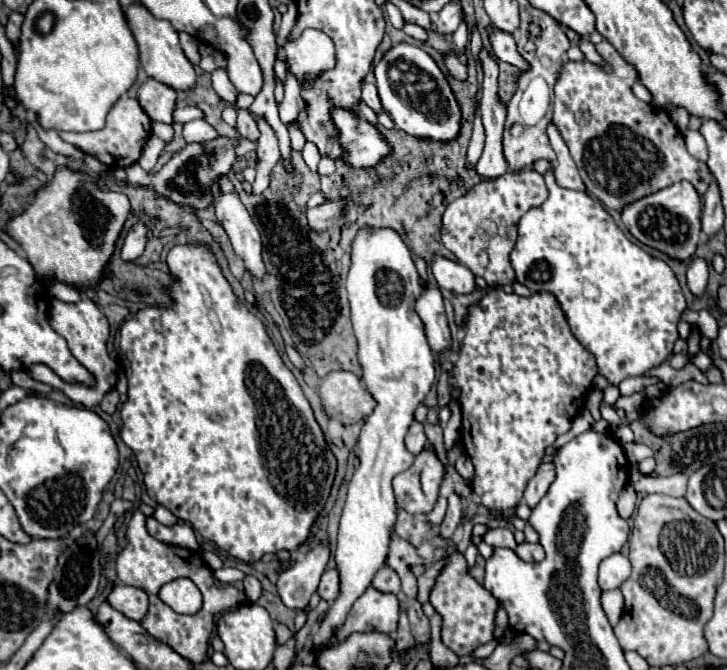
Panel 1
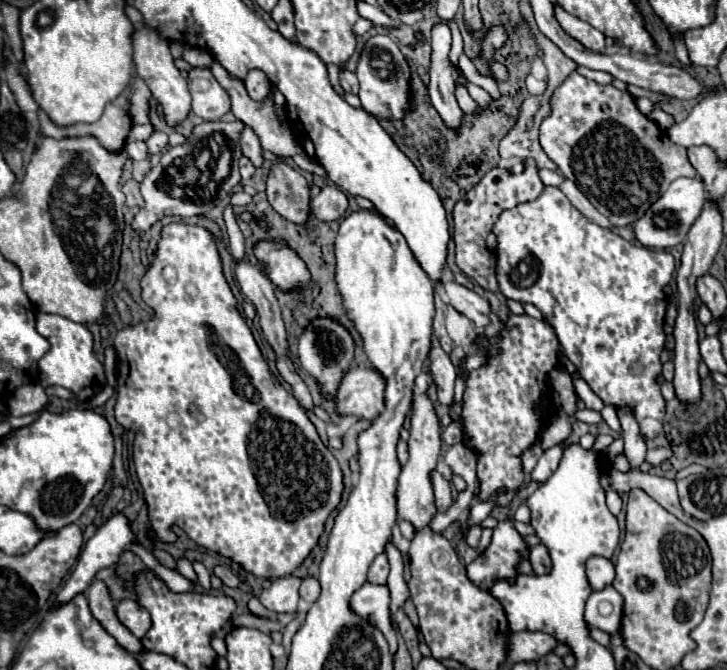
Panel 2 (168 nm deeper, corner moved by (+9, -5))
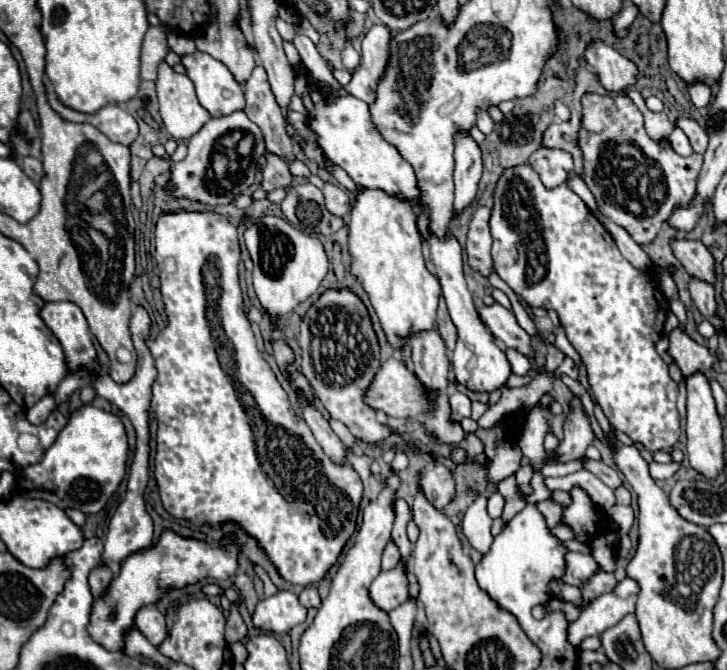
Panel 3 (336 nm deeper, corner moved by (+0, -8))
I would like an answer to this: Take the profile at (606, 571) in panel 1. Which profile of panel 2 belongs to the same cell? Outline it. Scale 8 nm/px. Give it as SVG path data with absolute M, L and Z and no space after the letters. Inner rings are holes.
M594 556L594 558L590 558L586 562L586 574L588 574L588 580L590 580L592 588L598 590L598 588L604 588L606 584L612 584L612 580L614 580L614 566L612 566L610 560Z

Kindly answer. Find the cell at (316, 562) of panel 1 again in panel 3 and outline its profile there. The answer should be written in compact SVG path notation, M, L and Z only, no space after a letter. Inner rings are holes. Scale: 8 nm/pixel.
M279 591L273 597L267 597L257 603L253 613L255 627L263 631L287 633L295 625L303 623L307 609L299 603L299 597L293 591Z

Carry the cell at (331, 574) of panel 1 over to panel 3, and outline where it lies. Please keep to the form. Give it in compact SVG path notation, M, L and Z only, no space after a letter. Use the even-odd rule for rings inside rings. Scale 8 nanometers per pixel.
M309 585L305 587L301 593L299 593L299 601L309 609L309 607L319 607L321 605L321 597L319 597L319 591L315 585Z

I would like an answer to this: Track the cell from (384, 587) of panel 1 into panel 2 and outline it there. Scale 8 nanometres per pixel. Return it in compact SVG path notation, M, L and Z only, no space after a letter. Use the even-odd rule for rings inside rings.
M378 554L370 566L370 572L368 572L368 580L374 582L374 584L384 584L386 582L386 576L388 576L388 558L386 554Z

